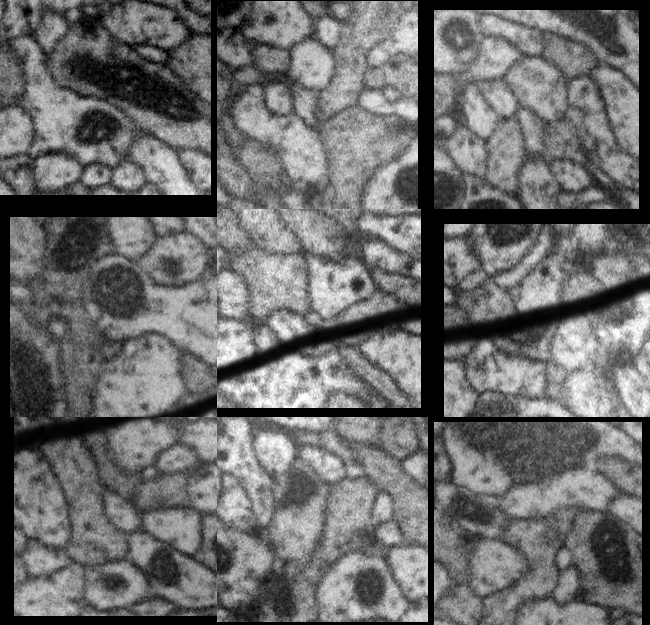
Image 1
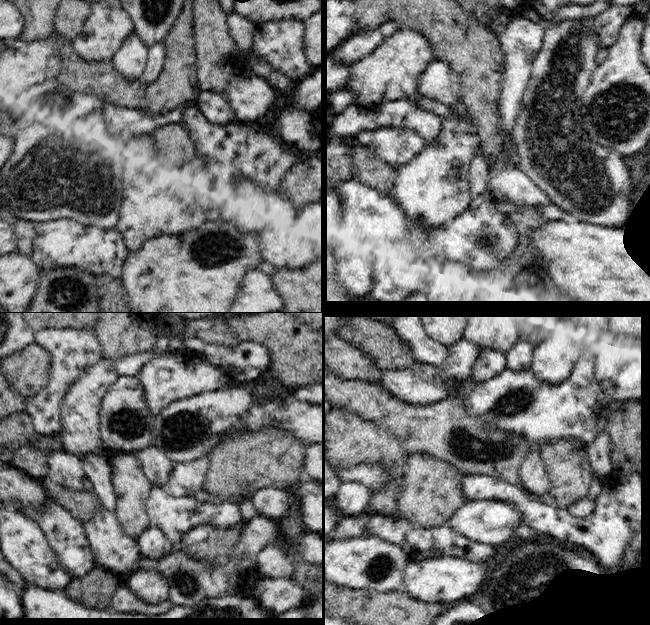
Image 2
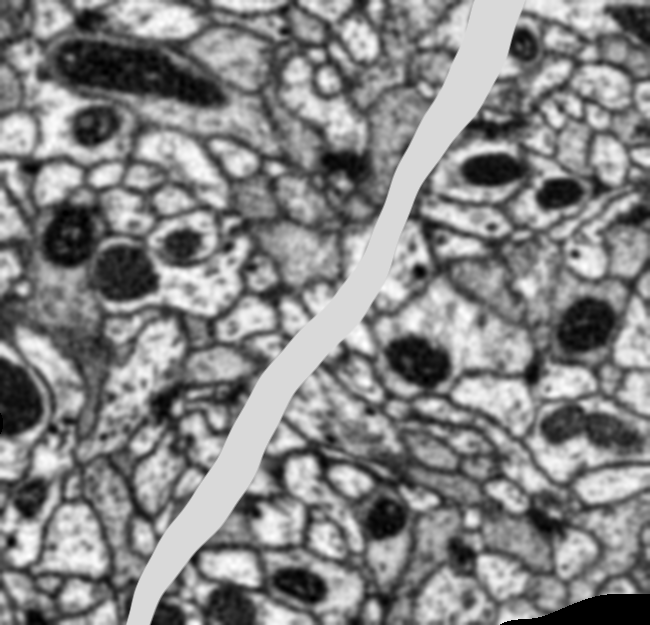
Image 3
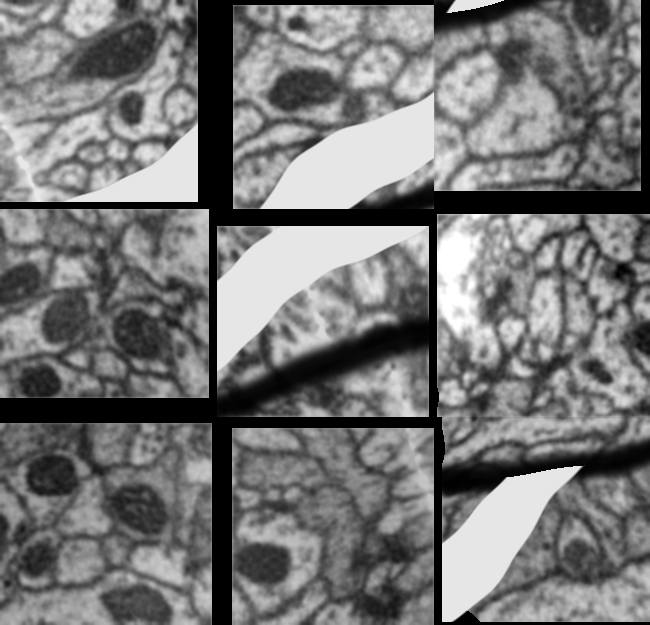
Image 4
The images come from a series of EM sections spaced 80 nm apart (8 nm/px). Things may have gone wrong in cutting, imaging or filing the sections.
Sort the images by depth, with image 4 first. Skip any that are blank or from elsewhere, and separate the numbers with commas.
4, 3, 1, 2

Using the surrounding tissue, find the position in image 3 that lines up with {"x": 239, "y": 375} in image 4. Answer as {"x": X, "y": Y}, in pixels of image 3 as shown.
{"x": 264, "y": 306}

